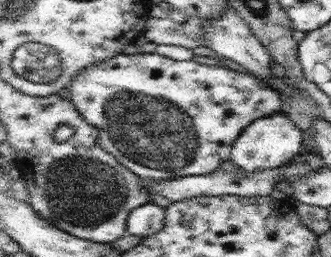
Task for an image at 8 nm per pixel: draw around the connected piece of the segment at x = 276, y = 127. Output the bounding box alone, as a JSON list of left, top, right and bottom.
[232,112,304,172]

